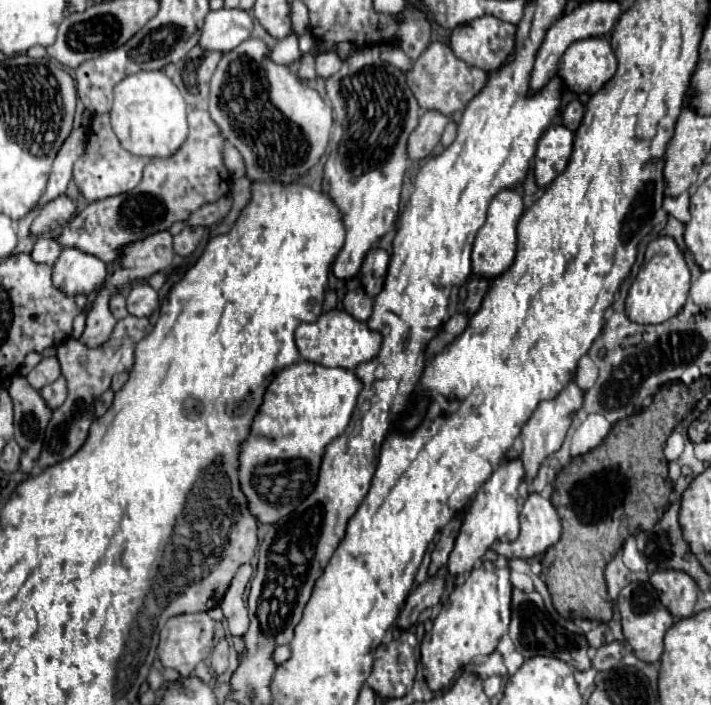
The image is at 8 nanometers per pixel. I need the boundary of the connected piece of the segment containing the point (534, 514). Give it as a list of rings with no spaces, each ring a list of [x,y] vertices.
[[[530,494],[520,512],[520,536],[511,543],[513,556],[532,558],[560,540],[561,521],[550,500]]]

